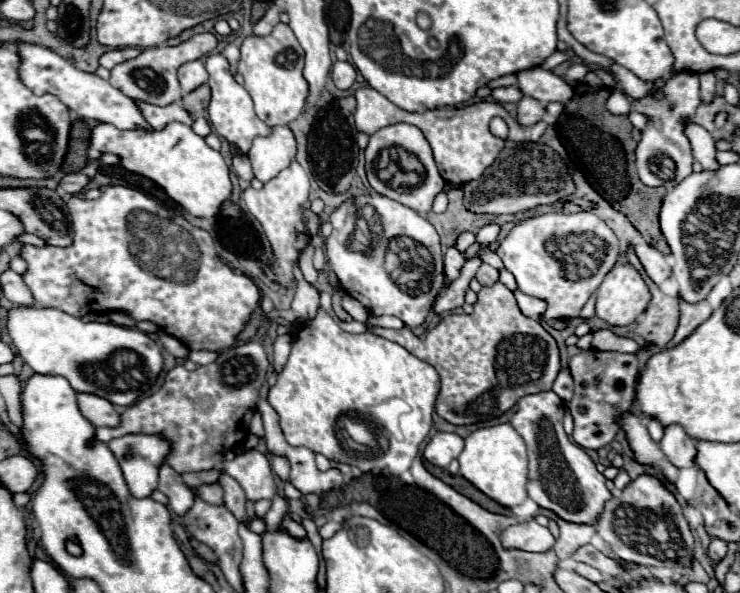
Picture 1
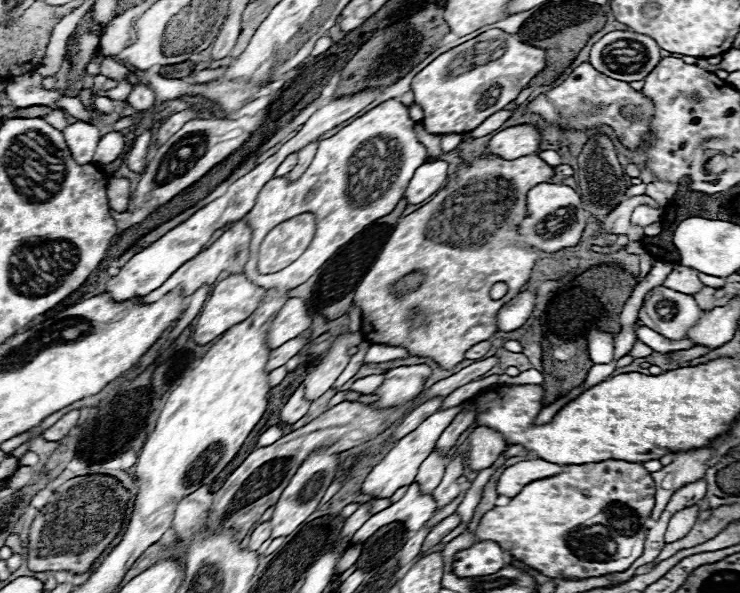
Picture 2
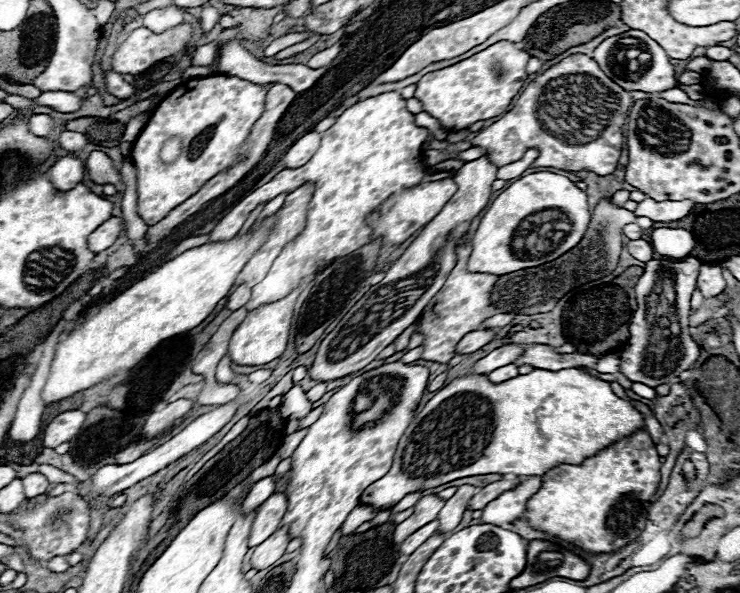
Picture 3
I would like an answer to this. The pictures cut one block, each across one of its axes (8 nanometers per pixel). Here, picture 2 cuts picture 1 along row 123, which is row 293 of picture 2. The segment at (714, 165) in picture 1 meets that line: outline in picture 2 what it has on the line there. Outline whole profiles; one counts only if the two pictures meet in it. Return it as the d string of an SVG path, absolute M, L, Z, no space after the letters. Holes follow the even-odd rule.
M678 266L676 270L672 270L662 284L666 288L672 288L672 290L684 292L684 294L696 294L702 288L702 282L698 280L696 272L688 266Z

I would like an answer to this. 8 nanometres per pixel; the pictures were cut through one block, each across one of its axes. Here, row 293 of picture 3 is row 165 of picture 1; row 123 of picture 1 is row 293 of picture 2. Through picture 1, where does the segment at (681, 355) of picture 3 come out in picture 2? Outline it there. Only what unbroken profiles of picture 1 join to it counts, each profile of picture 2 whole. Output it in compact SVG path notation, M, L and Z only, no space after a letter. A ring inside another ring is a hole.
M656 286L646 294L638 320L642 326L648 326L670 340L682 340L700 316L702 310L694 296L680 294L666 286Z

